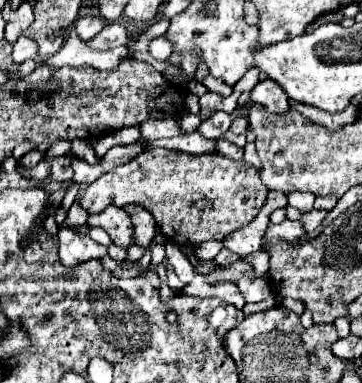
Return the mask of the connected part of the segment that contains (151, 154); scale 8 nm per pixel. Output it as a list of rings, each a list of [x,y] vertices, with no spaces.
[[[152,148],[140,152],[136,158],[132,158],[128,164],[116,166],[114,170],[102,174],[96,182],[92,182],[84,198],[80,200],[82,208],[90,214],[102,212],[106,206],[126,206],[126,204],[138,204],[144,206],[156,220],[160,232],[164,238],[180,248],[194,248],[200,242],[206,240],[224,240],[230,232],[250,224],[254,216],[260,212],[268,196],[268,188],[260,182],[258,170],[250,166],[244,160],[230,160],[218,154],[186,154],[180,150],[166,150],[166,148]]]

